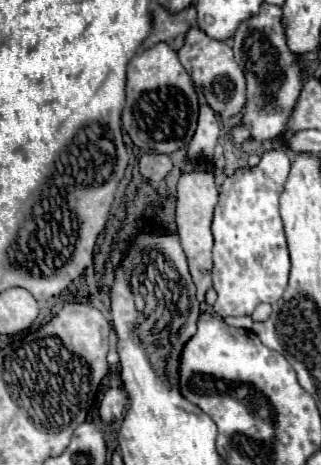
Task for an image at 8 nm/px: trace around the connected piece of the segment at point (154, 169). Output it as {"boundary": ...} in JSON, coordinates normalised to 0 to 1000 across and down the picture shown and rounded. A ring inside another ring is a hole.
{"boundary":[[[455,329],[436,338],[436,372],[449,385],[492,394],[505,389],[530,368],[536,368],[536,346],[523,333],[492,333],[492,329]]]}

